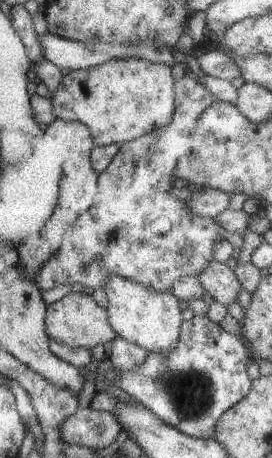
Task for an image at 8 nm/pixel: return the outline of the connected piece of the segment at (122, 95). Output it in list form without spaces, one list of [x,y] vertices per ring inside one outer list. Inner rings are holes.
[[[142,58],[110,59],[104,64],[71,71],[62,78],[56,92],[51,95],[51,101],[57,118],[81,122],[88,126],[94,145],[104,146],[114,143],[121,145],[148,131],[162,128],[173,119],[175,111],[174,83],[172,67],[168,64],[148,62]]]

